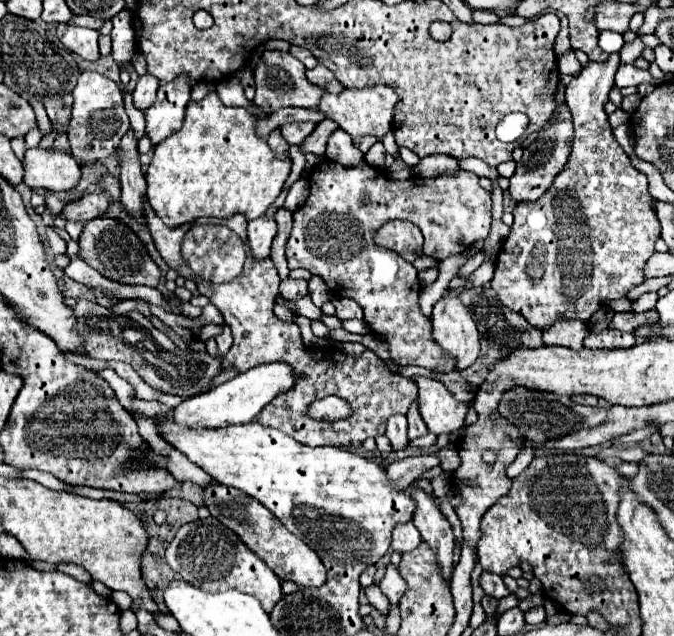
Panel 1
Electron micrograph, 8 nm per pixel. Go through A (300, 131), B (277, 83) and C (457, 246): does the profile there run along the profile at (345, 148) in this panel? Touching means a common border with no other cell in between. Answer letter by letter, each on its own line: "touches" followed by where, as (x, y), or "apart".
A: apart
B: apart
C: touches (343, 164)

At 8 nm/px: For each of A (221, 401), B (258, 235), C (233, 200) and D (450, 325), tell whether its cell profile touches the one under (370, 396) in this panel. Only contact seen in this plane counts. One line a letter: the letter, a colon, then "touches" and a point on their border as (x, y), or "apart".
A: touches (281, 391)
B: touches (257, 259)
C: touches (161, 219)
D: apart

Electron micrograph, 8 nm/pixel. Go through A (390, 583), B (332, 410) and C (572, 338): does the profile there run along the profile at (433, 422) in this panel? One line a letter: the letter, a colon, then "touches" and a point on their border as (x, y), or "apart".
A: apart
B: apart
C: apart

